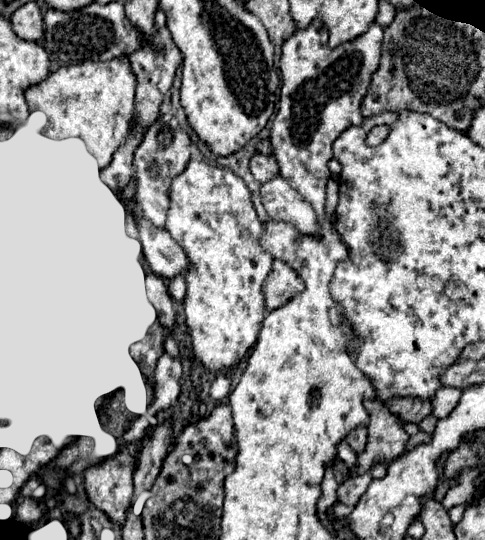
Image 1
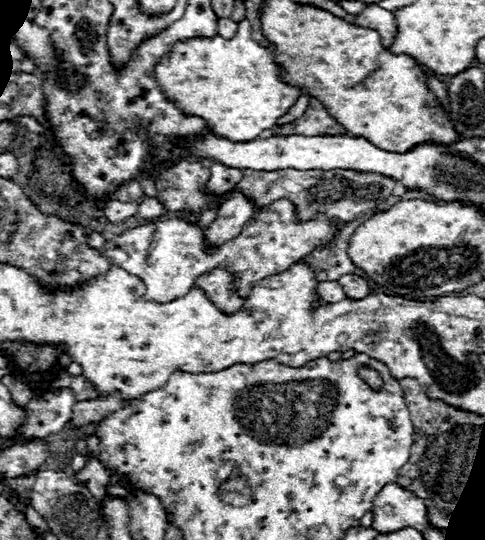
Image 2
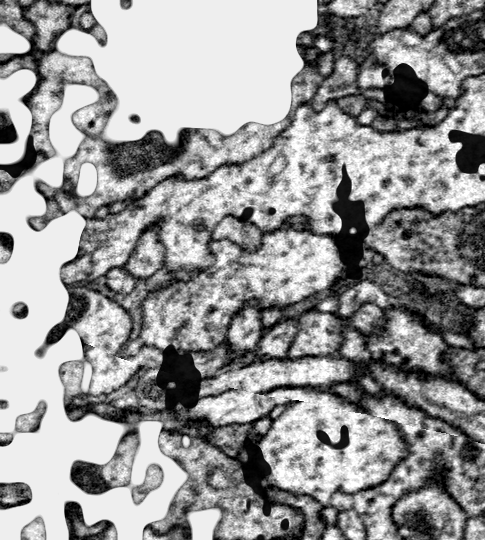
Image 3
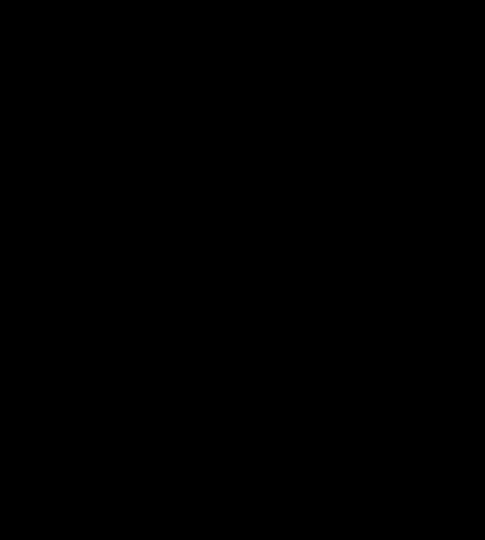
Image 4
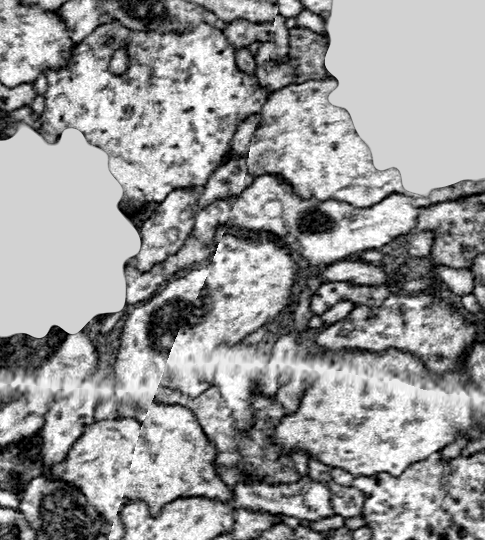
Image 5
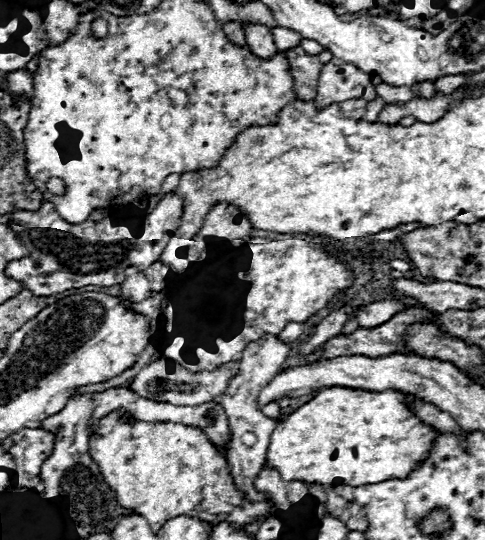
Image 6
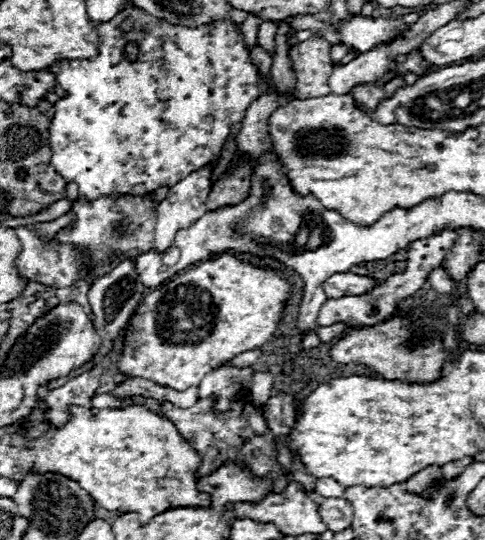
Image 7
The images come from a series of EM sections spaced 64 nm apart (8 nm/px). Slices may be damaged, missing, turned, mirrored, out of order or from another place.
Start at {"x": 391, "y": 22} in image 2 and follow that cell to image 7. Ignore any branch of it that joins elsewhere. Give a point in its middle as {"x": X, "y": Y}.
{"x": 244, "y": 535}

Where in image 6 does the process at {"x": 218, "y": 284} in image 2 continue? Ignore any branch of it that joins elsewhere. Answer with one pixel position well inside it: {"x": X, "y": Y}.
{"x": 226, "y": 224}

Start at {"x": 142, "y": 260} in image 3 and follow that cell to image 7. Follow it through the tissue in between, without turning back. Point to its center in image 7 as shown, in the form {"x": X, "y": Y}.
{"x": 186, "y": 202}

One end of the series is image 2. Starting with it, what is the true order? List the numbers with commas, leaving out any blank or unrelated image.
2, 3, 1, 6, 5, 7

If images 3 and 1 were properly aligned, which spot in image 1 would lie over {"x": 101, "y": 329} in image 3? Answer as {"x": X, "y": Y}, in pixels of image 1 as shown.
{"x": 221, "y": 129}

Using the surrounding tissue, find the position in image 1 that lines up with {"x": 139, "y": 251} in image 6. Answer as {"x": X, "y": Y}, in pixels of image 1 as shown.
{"x": 297, "y": 161}

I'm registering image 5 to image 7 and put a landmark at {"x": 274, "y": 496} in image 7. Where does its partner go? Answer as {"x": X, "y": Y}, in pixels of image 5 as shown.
{"x": 286, "y": 483}

